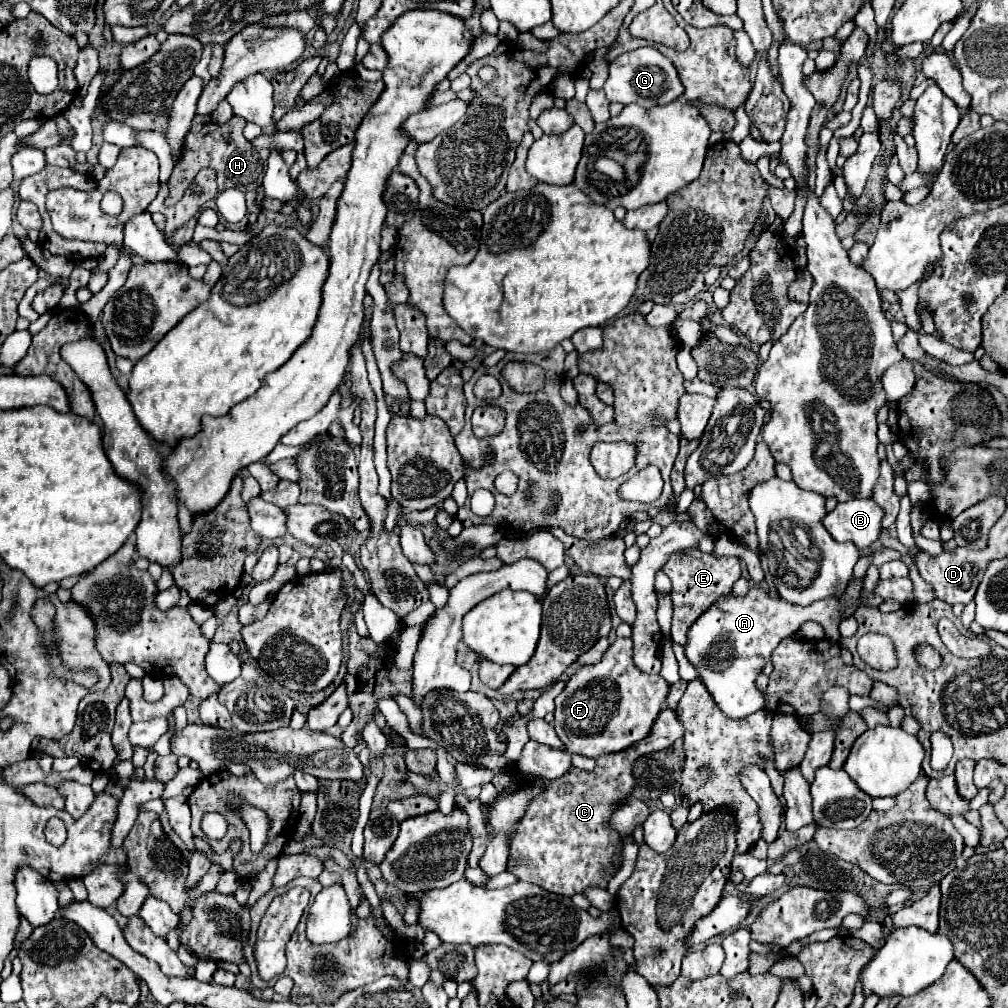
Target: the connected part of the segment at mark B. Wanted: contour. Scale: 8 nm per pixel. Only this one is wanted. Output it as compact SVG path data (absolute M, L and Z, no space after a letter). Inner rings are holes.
M849 500L827 512L823 526L837 542L853 542L863 550L879 538L881 518L883 510L873 500Z

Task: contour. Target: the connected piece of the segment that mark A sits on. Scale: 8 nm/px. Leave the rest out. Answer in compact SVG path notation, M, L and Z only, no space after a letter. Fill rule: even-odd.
M755 586L745 596L727 594L711 604L711 608L703 612L689 628L685 656L699 672L699 680L705 684L721 712L729 718L745 718L757 710L763 710L767 704L767 698L755 686L755 680L769 662L777 644L809 620L819 622L829 640L839 642L839 618L839 598L819 600L807 608L795 608L795 604L783 604L783 600L771 598L763 588Z

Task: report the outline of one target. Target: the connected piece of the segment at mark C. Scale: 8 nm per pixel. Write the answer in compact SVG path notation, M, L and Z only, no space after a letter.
M663 706L649 736L643 740L621 752L599 756L595 770L591 772L573 768L563 778L545 782L547 792L529 804L525 816L515 826L507 870L519 880L537 884L559 896L573 896L589 886L603 888L603 884L599 884L599 868L603 868L605 860L611 860L611 852L615 852L615 834L607 820L611 812L615 812L617 800L629 796L635 788L631 774L633 762L641 754L669 748L681 736L683 726L679 724L679 718L669 706Z

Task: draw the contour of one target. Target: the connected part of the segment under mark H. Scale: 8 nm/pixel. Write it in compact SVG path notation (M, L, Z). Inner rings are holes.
M233 116L227 124L217 124L217 122L207 122L203 124L203 128L199 132L189 132L187 134L187 160L183 160L183 164L179 164L179 168L173 170L171 180L169 180L169 196L165 200L165 206L175 206L181 198L183 192L189 186L189 178L195 178L195 174L201 168L213 168L217 172L217 182L219 182L219 190L227 190L227 188L237 188L241 192L245 192L247 196L247 212L255 212L259 214L259 206L257 206L257 188L261 186L265 168L267 168L267 156L269 150L257 150L253 148L253 144L249 140L245 140L243 136L243 128L245 128L247 120ZM227 132L233 134L231 144L223 144L223 136L227 136Z

